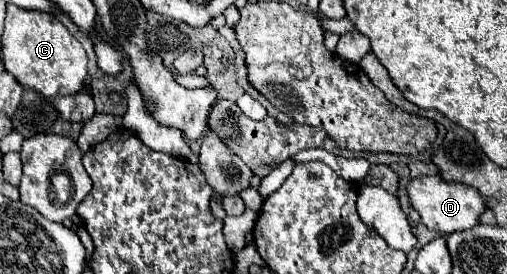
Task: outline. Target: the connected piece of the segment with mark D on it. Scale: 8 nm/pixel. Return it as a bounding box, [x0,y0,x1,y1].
[407,175,485,235]

